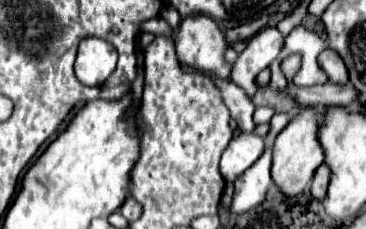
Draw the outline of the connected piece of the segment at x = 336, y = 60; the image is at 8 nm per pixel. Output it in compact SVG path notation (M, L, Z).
M326 49L322 51L322 55L318 57L322 71L328 75L328 79L332 83L348 83L348 71L346 65L342 63L342 59L336 55L336 51Z

